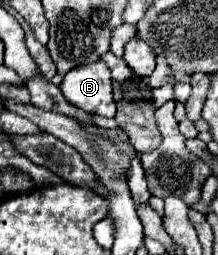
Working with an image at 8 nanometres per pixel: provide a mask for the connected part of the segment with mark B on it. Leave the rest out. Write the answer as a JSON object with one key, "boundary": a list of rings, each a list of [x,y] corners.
{"boundary":[[[103,60],[79,66],[65,74],[61,92],[69,104],[91,116],[113,118],[115,100],[111,96],[111,72]]]}

